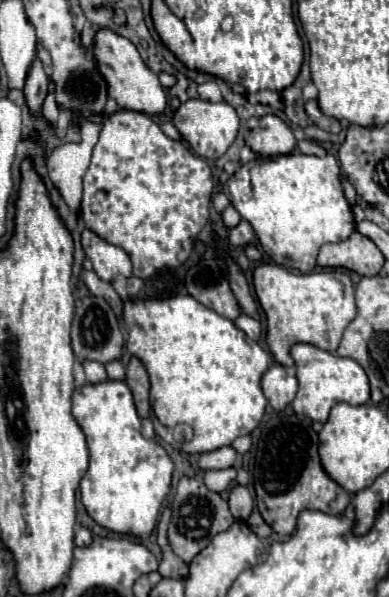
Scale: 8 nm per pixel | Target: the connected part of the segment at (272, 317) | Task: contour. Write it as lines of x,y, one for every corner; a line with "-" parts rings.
258,265
254,269
254,291
266,313
266,343
268,343
274,359
284,367
292,365
290,347
296,343
312,343
324,351
336,353
346,325
356,317
354,287
346,273
336,275
336,271
322,271
322,273
304,273
302,275
302,273
286,271
284,267
278,267
278,265

